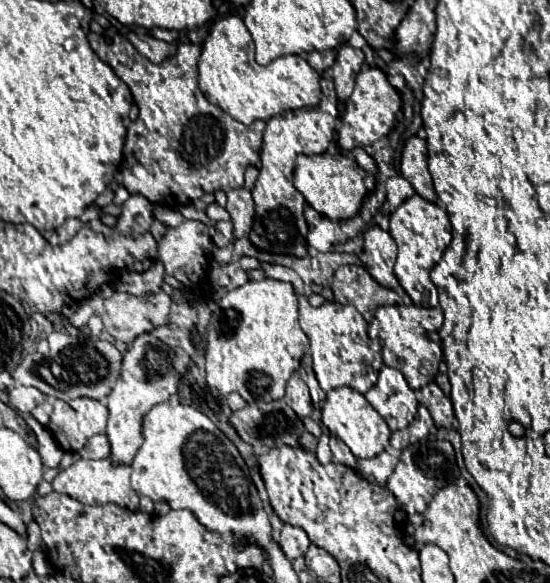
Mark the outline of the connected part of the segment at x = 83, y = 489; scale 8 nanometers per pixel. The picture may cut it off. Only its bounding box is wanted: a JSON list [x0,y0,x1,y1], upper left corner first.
[52,459,138,511]

